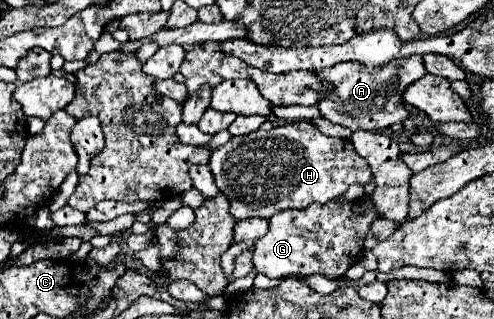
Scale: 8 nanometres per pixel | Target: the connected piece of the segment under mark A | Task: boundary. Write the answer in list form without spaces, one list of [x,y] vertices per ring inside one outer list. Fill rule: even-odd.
[[[418,54],[394,60],[392,64],[384,66],[364,66],[358,62],[342,62],[324,70],[318,70],[322,80],[332,82],[334,92],[328,96],[322,96],[322,100],[316,104],[320,114],[334,122],[340,124],[348,130],[382,130],[388,128],[396,122],[402,122],[408,118],[408,110],[400,102],[400,94],[404,92],[404,86],[416,82],[426,74],[426,68],[422,64],[422,58]]]

